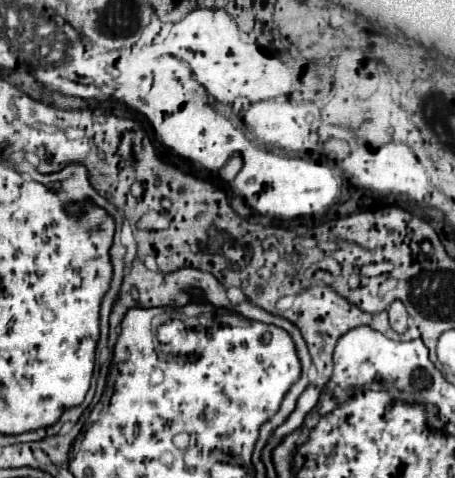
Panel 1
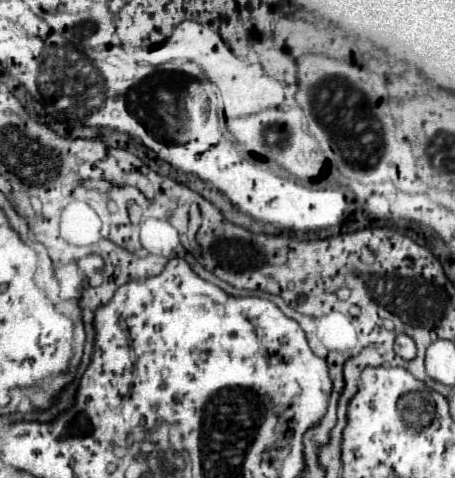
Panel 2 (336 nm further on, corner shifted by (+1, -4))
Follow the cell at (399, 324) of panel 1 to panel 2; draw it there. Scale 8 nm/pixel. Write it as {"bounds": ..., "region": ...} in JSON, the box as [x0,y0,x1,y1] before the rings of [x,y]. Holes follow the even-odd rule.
{"bounds":[394,334,416,360],"region":[[[400,334],[400,336],[396,336],[394,352],[396,352],[402,360],[414,360],[414,358],[416,358],[416,344],[414,344],[414,340],[412,340],[410,336]]]}

